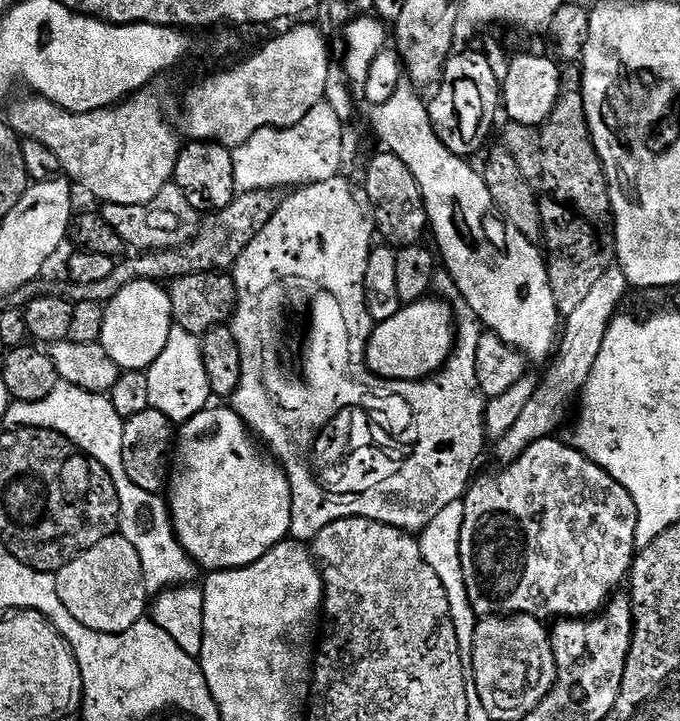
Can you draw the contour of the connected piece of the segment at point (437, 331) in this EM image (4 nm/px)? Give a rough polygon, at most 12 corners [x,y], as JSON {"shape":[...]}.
{"shape":[[425,298],[376,324],[367,365],[425,380],[456,342],[452,305]]}

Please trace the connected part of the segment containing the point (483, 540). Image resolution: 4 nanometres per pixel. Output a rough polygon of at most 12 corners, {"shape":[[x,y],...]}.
{"shape":[[557,438],[462,499],[480,618],[595,616],[638,506]]}

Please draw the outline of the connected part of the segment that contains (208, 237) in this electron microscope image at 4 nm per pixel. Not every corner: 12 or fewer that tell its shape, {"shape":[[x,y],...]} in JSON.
{"shape":[[277,189],[240,192],[177,248],[132,254],[99,282],[64,282],[107,305],[130,282],[227,273],[274,218]]}

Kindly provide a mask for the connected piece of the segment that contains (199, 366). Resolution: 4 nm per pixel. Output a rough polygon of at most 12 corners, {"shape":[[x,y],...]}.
{"shape":[[173,326],[146,369],[150,408],[176,426],[209,407],[201,337]]}

